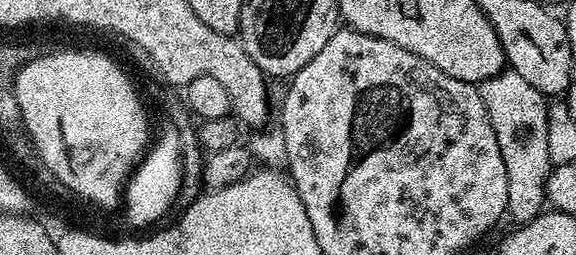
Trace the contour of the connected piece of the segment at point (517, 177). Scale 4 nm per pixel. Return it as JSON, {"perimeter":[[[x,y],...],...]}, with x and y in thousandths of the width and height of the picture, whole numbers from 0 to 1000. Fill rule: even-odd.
{"perimeter":[[[885,267],[835,322],[830,341],[884,698],[882,835],[898,863],[896,875],[918,871],[944,804],[948,714],[960,663],[953,627],[953,408],[948,373]]]}

